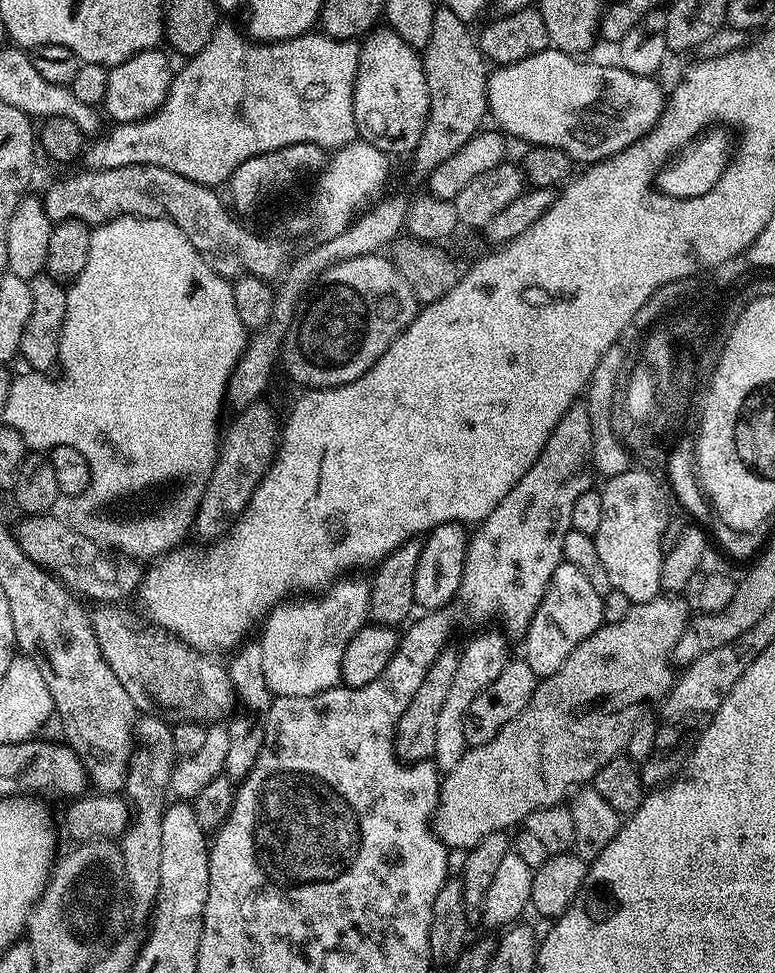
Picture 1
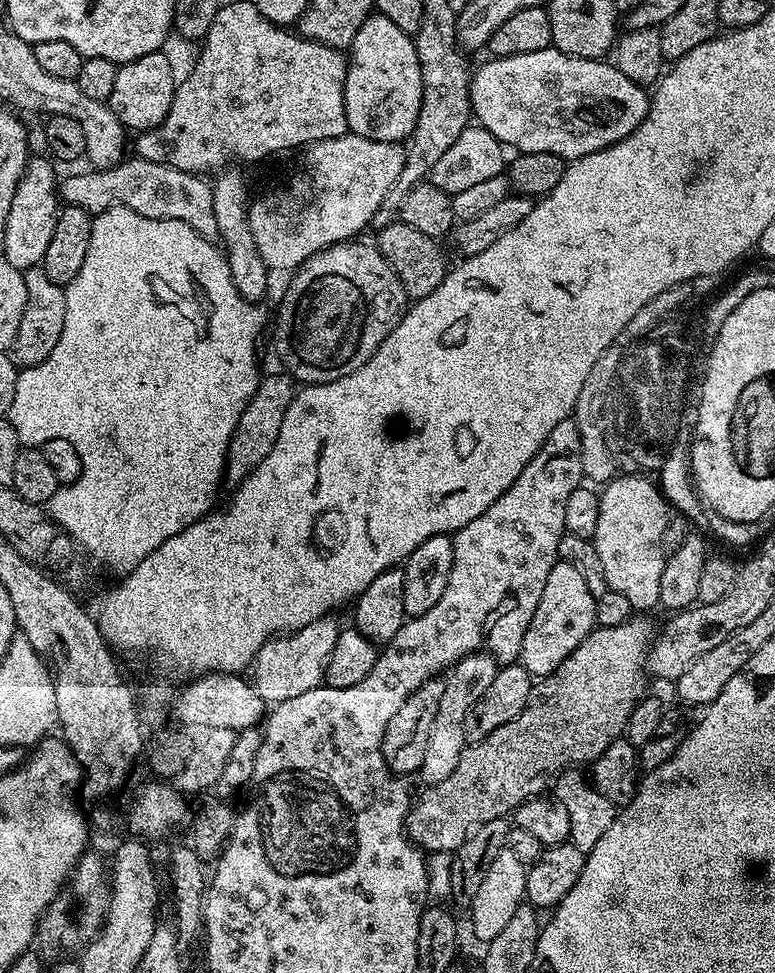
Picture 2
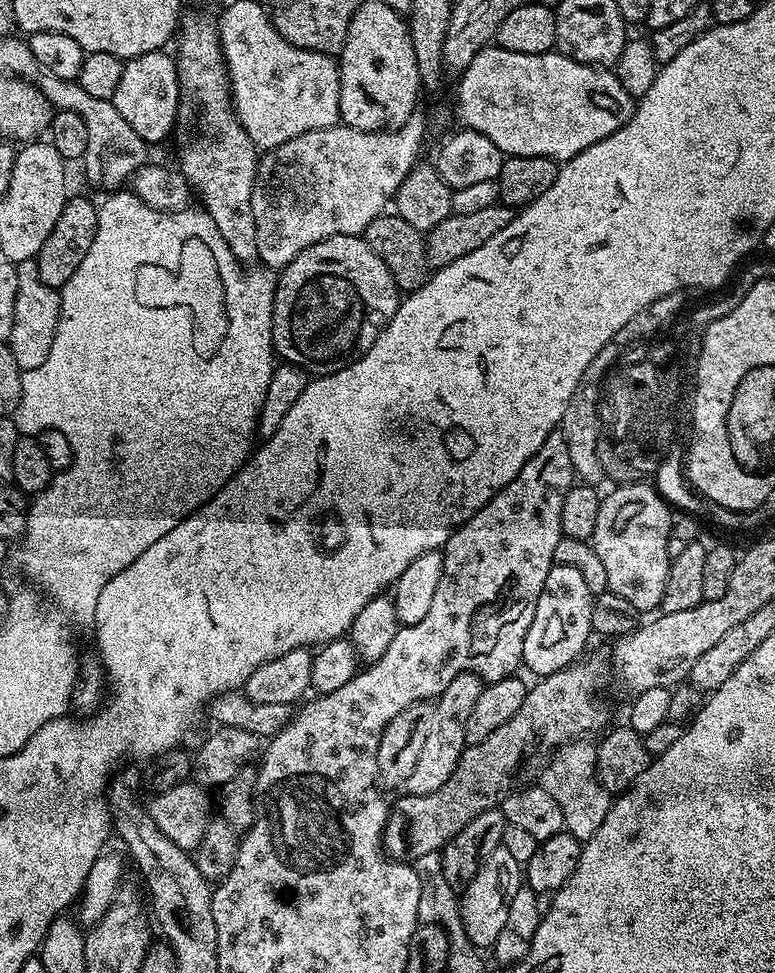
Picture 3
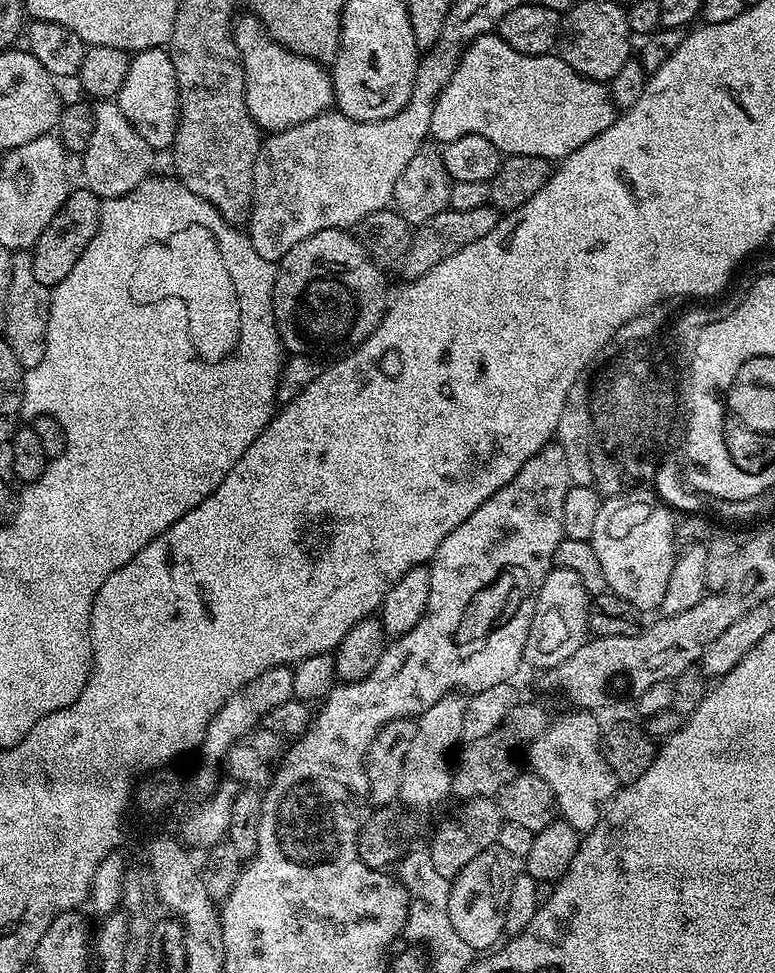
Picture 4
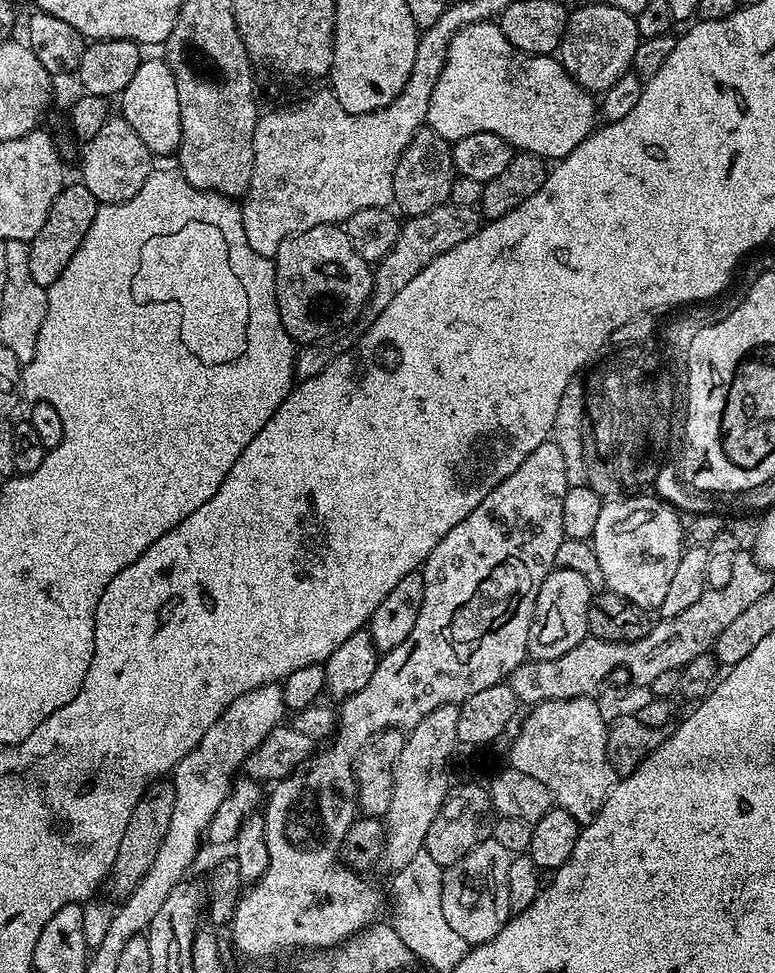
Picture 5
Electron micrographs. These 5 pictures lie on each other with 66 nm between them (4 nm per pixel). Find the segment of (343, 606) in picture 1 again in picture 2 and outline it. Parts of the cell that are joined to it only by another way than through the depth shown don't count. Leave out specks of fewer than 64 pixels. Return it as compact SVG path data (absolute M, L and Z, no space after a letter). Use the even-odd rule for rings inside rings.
M325 618L310 622L297 632L267 640L262 650L258 650L250 675L250 683L265 705L275 706L286 702L286 698L298 698L298 694L306 694L306 690L321 687L324 684L324 668L332 657L341 631L341 625L336 625L332 618Z

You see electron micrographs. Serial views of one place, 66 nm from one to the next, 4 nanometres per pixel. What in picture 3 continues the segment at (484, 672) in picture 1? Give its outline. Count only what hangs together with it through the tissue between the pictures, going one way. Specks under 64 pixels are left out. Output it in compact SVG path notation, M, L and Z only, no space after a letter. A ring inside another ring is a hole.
M463 672L458 674L458 678L454 678L454 682L450 682L450 686L446 686L446 690L442 690L440 696L435 697L434 718L430 718L430 730L426 733L426 742L423 743L422 750L418 753L418 763L407 773L407 791L411 795L421 796L422 794L437 792L448 781L450 774L454 774L454 766L466 747L464 742L466 718L470 718L470 710L474 710L474 702L478 702L478 694L482 694L484 685L485 681L473 672Z

